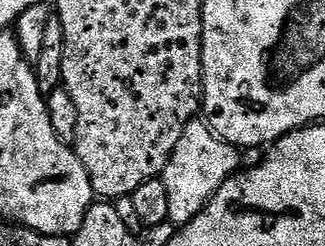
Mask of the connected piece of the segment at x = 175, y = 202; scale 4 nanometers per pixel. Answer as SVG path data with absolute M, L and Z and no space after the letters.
M203 118L191 119L186 129L182 129L182 137L178 137L178 145L174 145L174 153L170 153L162 172L166 193L170 196L168 222L179 229L194 221L194 217L206 209L210 197L214 197L226 180L241 170L240 155L241 148L218 138Z

